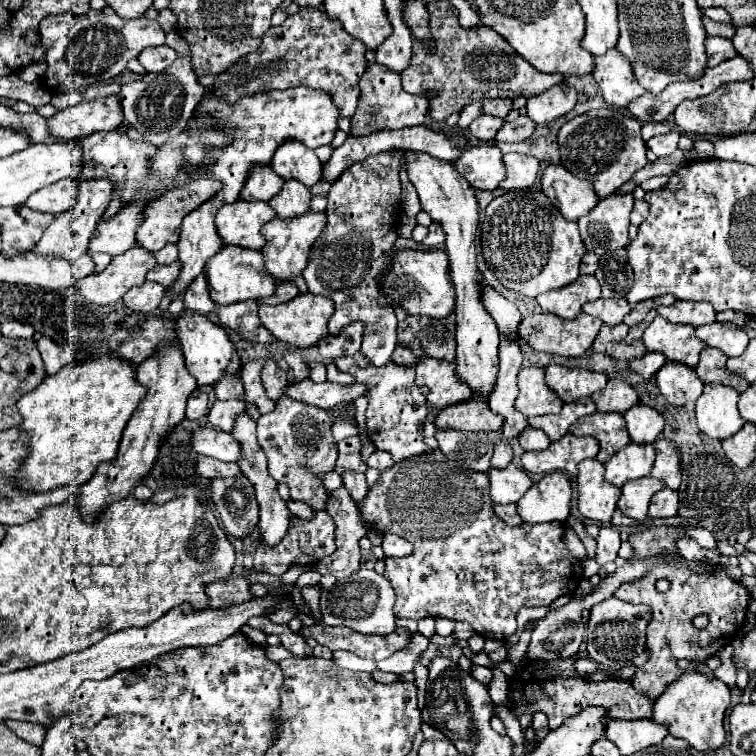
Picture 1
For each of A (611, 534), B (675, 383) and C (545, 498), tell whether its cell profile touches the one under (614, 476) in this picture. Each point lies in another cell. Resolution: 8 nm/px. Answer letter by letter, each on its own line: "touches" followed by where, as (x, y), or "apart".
A: apart
B: apart
C: apart

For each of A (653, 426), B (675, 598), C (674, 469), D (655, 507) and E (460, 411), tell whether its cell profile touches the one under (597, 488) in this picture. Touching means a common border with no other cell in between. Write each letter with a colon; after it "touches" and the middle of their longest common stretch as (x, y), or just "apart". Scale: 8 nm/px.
A: apart
B: apart
C: apart
D: apart
E: apart

